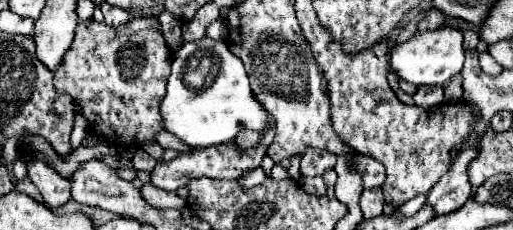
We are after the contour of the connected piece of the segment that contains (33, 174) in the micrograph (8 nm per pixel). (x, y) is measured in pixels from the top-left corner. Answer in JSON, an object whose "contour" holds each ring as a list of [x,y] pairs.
{"contour":[[[33,165],[33,169],[29,169],[29,177],[41,191],[43,203],[49,209],[57,209],[71,199],[69,179],[57,177],[57,173],[53,173],[53,169],[45,169],[45,165]]]}

